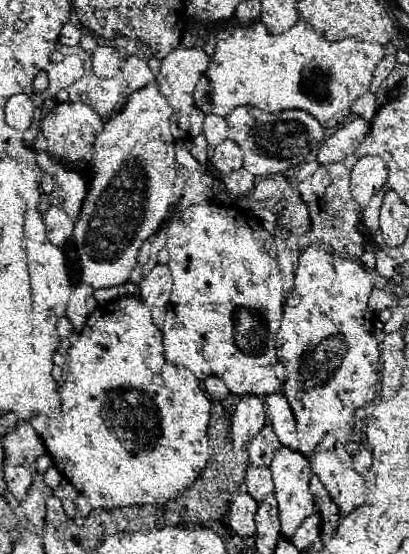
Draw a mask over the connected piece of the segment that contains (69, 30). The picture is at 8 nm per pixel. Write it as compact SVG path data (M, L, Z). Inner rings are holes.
M65 23L63 29L61 29L61 39L59 39L59 43L61 43L61 45L79 45L83 33L83 29L80 29L73 23Z

